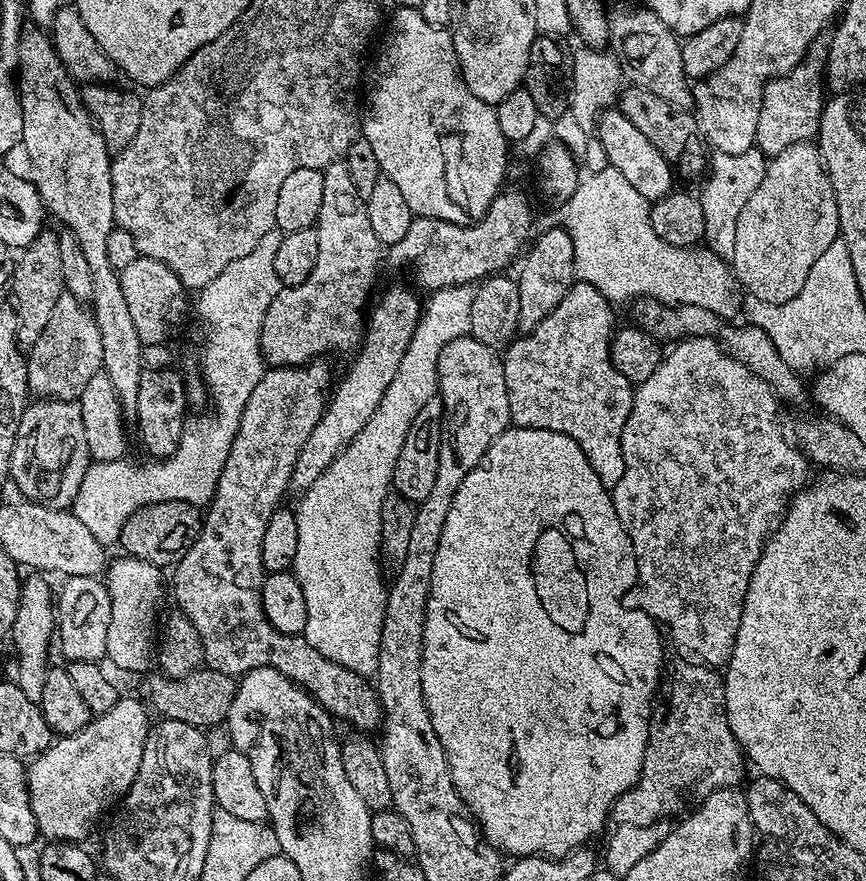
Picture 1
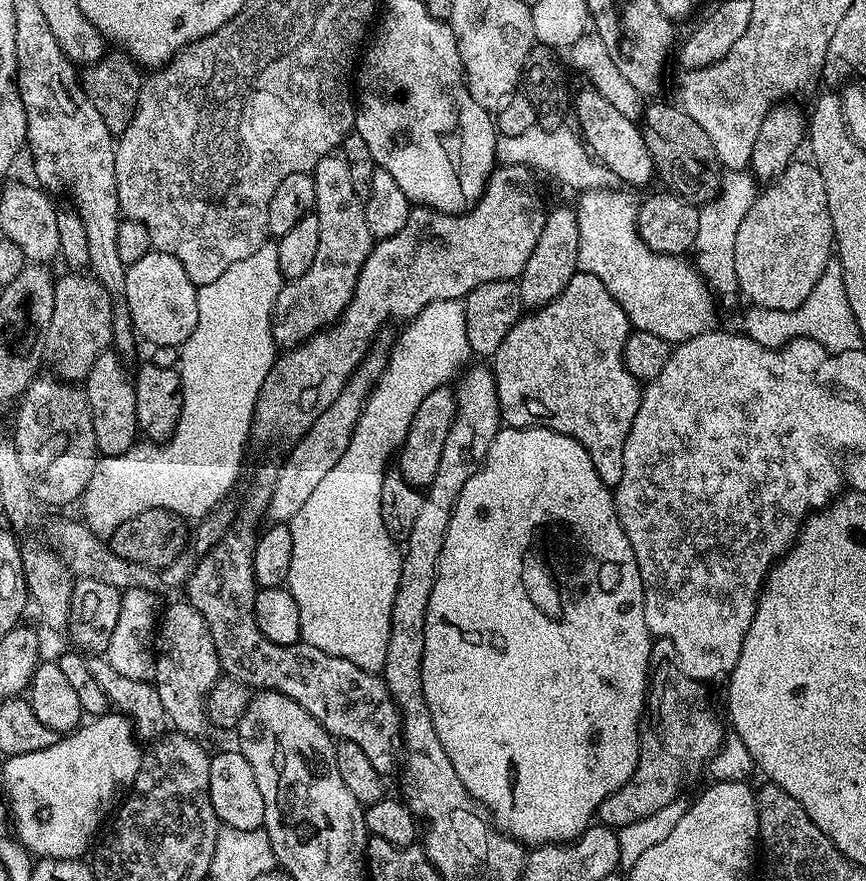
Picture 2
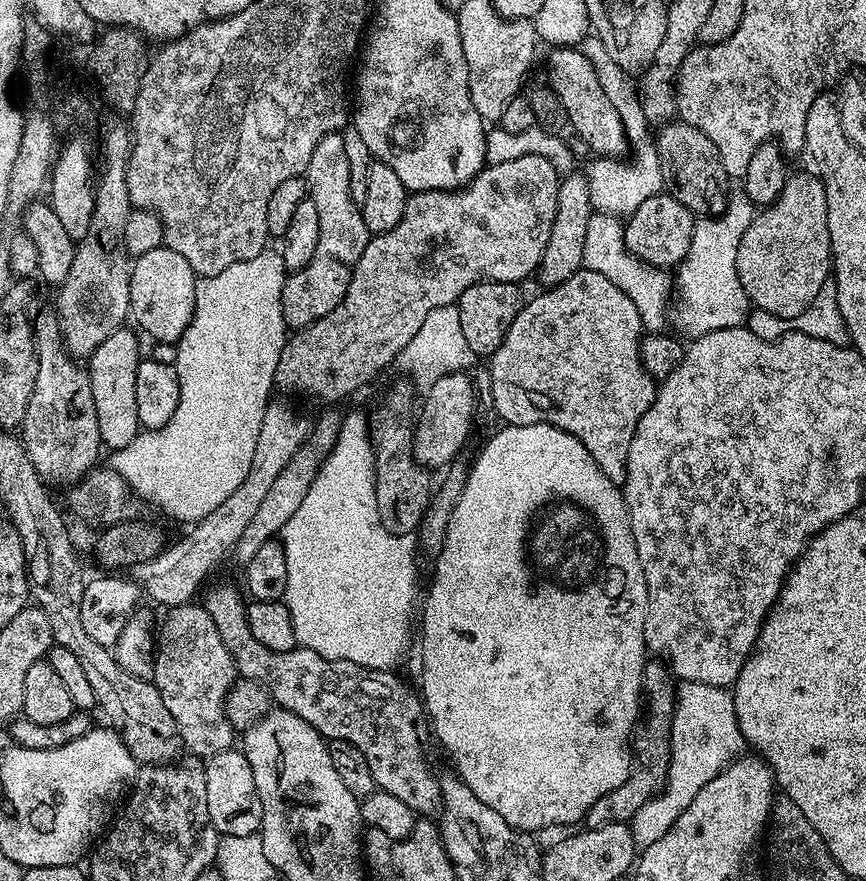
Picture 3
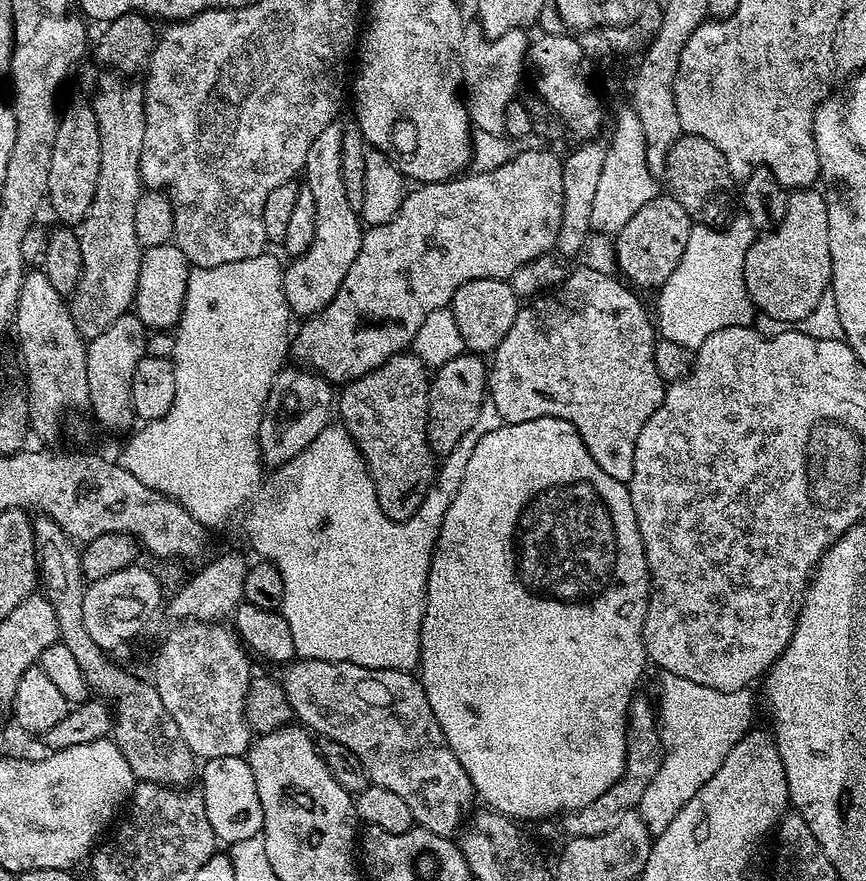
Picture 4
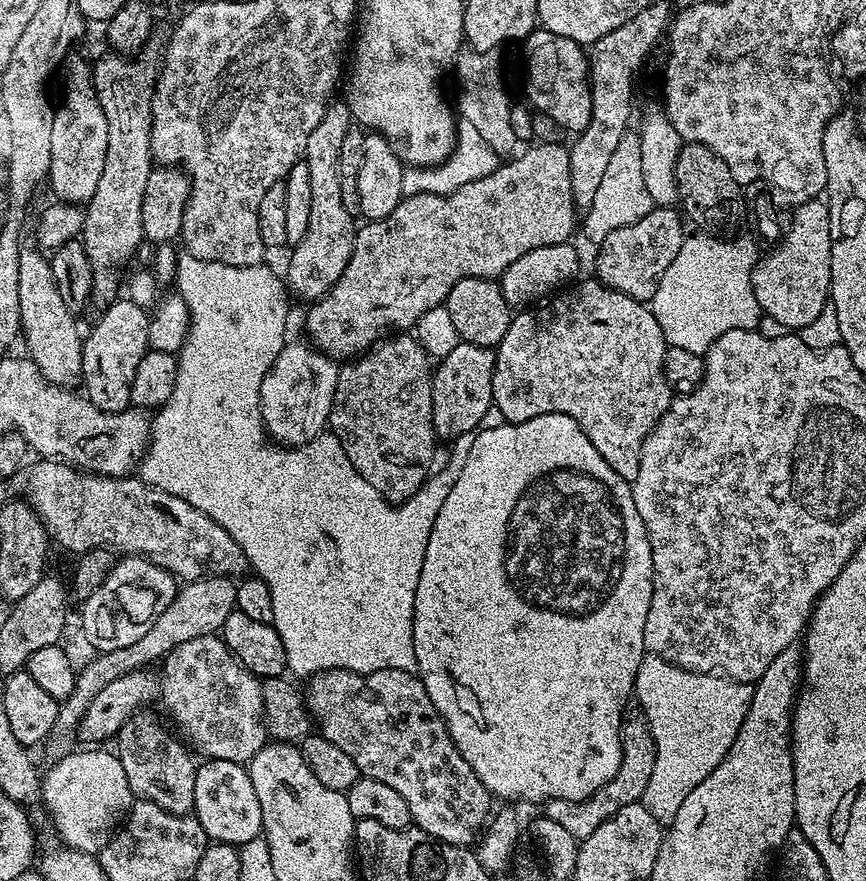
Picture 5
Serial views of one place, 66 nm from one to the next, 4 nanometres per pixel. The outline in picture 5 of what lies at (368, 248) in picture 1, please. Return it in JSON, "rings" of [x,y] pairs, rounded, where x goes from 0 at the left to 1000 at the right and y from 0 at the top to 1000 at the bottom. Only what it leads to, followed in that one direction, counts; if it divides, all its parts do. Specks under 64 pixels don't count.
{"rings":[[[383,116],[372,129],[367,143],[363,143],[353,157],[353,170],[349,179],[358,192],[358,257],[336,283],[330,322],[338,337],[348,336],[355,343],[371,341],[386,325],[386,320],[395,316],[395,306],[400,306],[400,297],[404,297],[406,276],[411,274],[412,255],[409,246],[400,243],[400,234],[395,234],[395,207],[390,202],[395,160],[400,148],[408,143],[406,126],[402,119]]]}

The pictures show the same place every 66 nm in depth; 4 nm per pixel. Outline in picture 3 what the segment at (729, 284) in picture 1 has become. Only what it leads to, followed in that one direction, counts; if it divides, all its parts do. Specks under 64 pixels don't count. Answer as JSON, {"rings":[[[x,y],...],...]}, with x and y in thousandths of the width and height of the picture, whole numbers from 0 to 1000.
{"rings":[[[686,243],[679,250],[679,264],[677,266],[677,284],[674,285],[674,303],[686,306],[691,311],[704,316],[727,343],[737,351],[745,373],[758,379],[774,359],[774,342],[778,336],[778,318],[768,305],[752,304],[742,300],[734,291],[725,285],[721,278],[721,254],[709,244]]]}

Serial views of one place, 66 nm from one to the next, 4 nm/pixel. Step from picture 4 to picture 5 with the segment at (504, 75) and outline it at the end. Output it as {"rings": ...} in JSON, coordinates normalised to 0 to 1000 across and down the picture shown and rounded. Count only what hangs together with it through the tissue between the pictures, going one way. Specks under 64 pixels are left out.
{"rings":[[[546,59],[535,60],[533,67],[525,74],[524,86],[531,94],[531,127],[530,131],[552,152],[557,152],[561,166],[566,166],[575,175],[582,173],[595,174],[598,161],[594,157],[594,148],[589,144],[589,125],[591,118],[587,114],[587,104],[582,101],[582,86],[577,83],[577,68],[573,59]]]}

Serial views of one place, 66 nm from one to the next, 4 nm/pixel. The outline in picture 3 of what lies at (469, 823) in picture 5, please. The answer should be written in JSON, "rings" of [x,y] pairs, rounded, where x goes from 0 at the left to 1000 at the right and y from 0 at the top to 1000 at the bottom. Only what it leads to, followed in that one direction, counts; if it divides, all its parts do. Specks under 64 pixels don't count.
{"rings":[[[263,663],[242,667],[234,673],[237,677],[233,688],[240,694],[242,701],[247,701],[247,711],[252,711],[252,720],[256,720],[256,729],[261,729],[261,738],[266,738],[274,764],[281,771],[297,772],[299,776],[307,779],[322,802],[344,810],[344,815],[349,815],[351,820],[358,820],[358,824],[363,824],[363,829],[367,829],[375,840],[398,840],[404,842],[404,847],[413,847],[427,869],[427,879],[432,879],[432,888],[438,898],[455,901],[455,906],[469,910],[469,915],[473,915],[473,919],[486,927],[494,928],[507,923],[510,916],[508,881],[501,873],[494,872],[494,863],[490,859],[485,816],[488,818],[492,809],[486,791],[477,778],[476,782],[469,773],[461,772],[456,762],[432,760],[423,756],[409,756],[409,751],[372,747],[372,742],[363,742],[363,738],[357,736],[343,733],[329,740],[312,738],[303,733],[303,729],[298,729],[293,720],[289,720],[286,691],[278,669],[267,667]]]}

